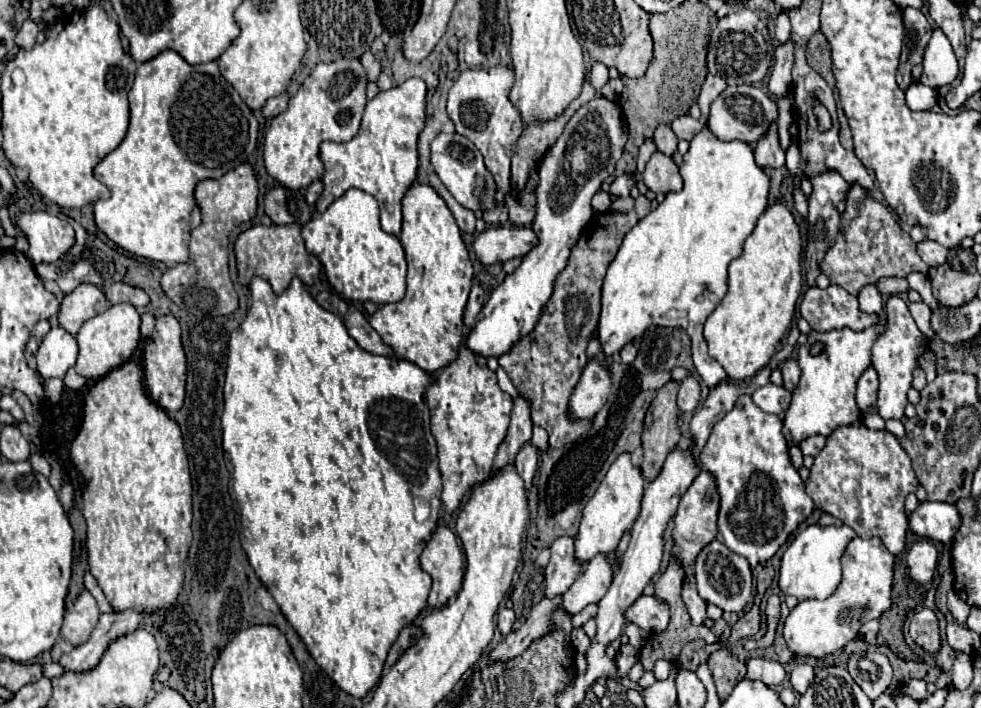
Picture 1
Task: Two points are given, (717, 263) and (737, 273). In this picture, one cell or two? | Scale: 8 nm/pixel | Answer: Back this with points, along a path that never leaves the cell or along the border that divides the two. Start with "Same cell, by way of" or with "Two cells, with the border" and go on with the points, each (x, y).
Two cells, with the border (707, 347), (703, 329), (708, 316), (716, 310), (727, 294), (728, 266), (732, 260), (742, 255), (748, 236), (752, 234), (760, 216), (768, 207)

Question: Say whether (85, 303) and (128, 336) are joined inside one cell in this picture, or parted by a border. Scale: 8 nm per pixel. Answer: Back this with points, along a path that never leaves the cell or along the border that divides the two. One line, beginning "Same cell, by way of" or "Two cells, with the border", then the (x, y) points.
Two cells, with the border (75, 336), (86, 320), (90, 320), (90, 318), (105, 312), (109, 305)

